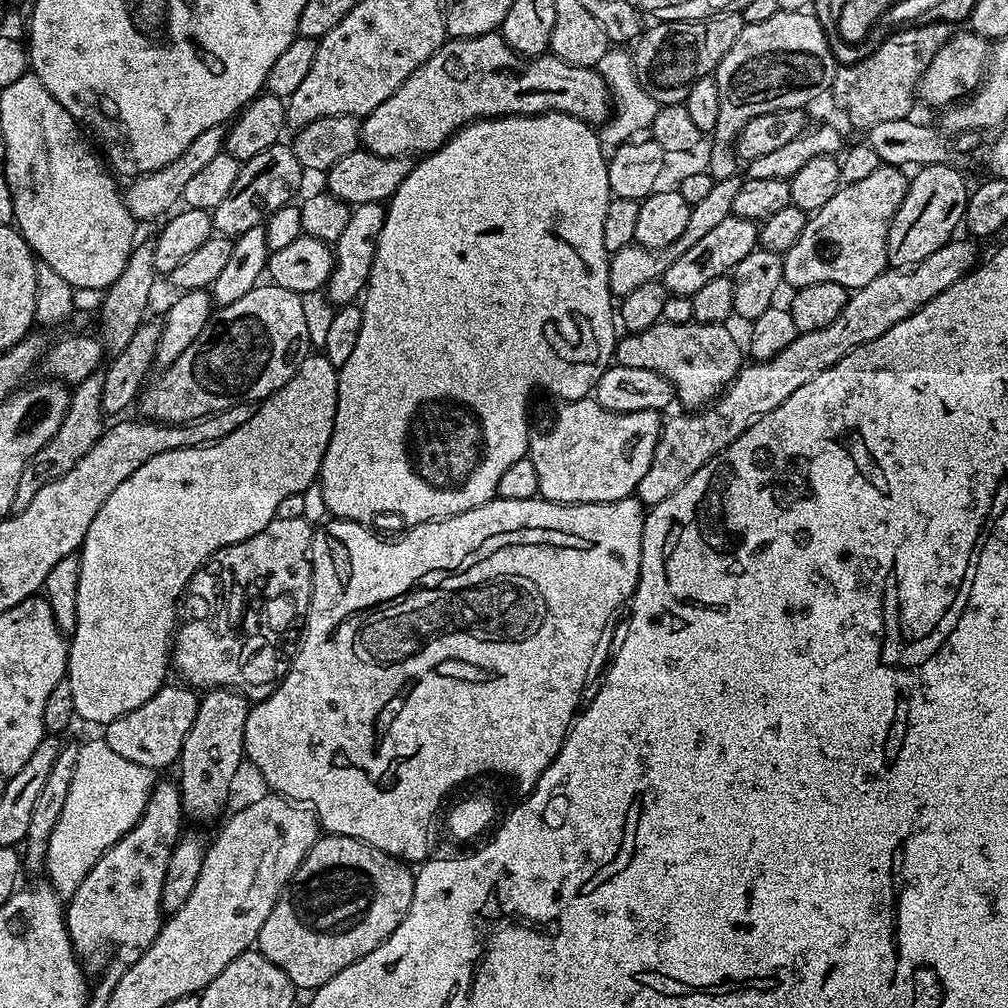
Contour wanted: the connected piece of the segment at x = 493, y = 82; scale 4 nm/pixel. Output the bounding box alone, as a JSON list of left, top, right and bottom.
[360,31,613,158]

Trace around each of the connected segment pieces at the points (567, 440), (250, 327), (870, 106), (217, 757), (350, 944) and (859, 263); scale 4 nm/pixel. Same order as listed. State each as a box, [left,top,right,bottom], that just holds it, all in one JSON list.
[[527,398,661,504],[138,282,310,424],[830,22,954,130],[178,688,249,821],[258,835,416,989],[783,164,909,290]]

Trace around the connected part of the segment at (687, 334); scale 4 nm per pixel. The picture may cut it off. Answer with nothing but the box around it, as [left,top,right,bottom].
[615,324,742,410]

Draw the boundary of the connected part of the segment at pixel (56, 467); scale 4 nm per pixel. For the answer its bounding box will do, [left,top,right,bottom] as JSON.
[11,374,106,512]

